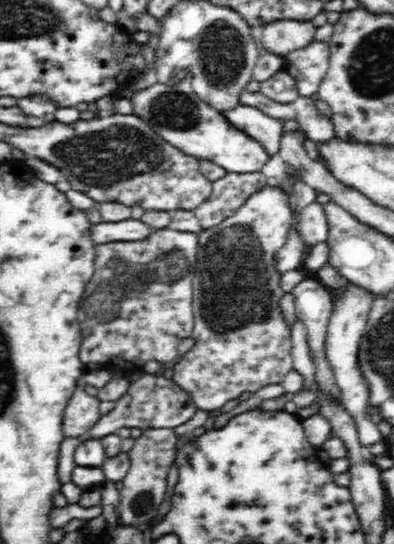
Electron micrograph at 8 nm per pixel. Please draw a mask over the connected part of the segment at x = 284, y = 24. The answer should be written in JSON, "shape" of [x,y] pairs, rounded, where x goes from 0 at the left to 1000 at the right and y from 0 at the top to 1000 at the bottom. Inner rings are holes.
{"shape":[[[718,35],[693,39],[678,46],[665,48],[670,53],[662,59],[662,74],[678,85],[675,94],[721,105],[728,97],[749,94],[751,90],[784,83],[797,74],[802,53],[789,39],[759,39],[754,35]]]}

